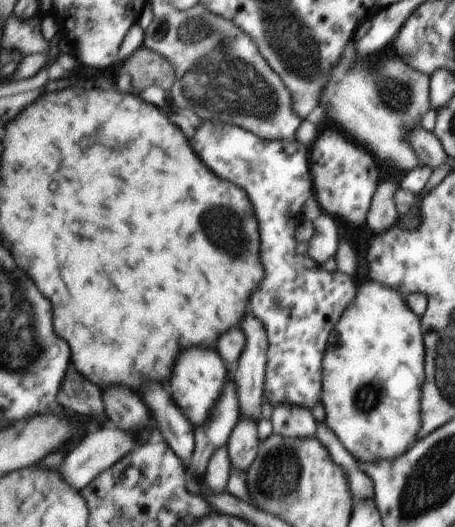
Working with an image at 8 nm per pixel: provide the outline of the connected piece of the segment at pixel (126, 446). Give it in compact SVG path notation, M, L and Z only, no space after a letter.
M104 426L90 432L90 436L82 440L82 444L76 444L68 452L64 464L60 464L62 476L66 476L66 480L70 480L70 484L74 484L74 488L80 490L98 472L110 468L130 450L130 436L134 446L134 434L124 432L116 426Z

